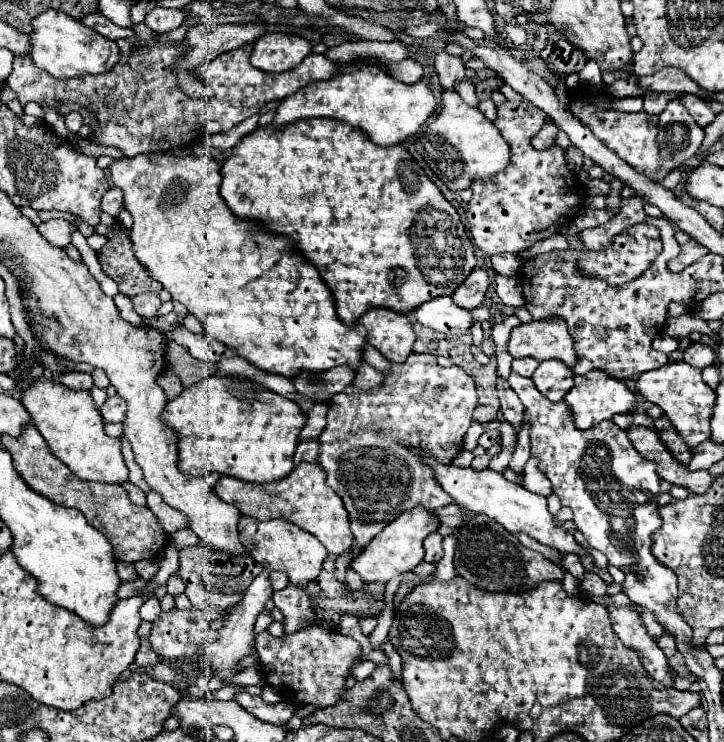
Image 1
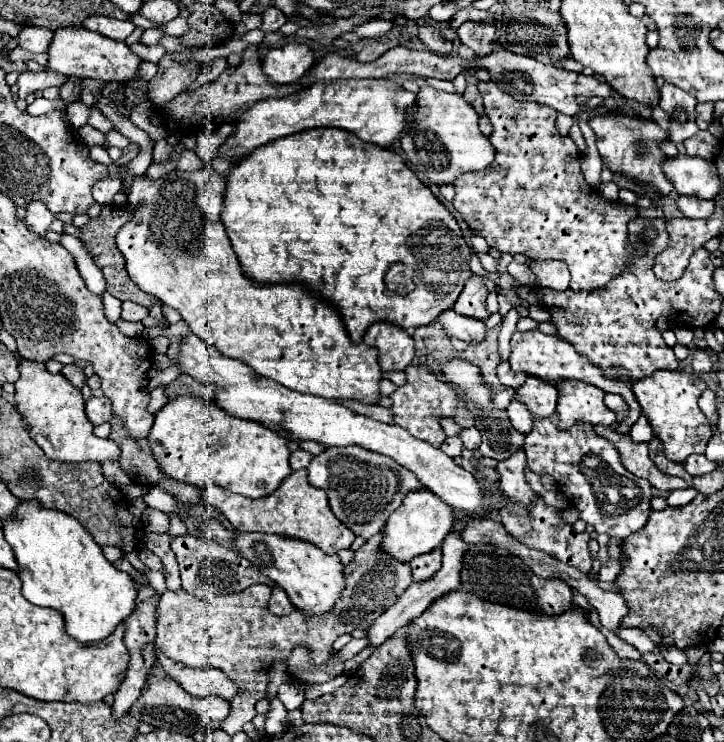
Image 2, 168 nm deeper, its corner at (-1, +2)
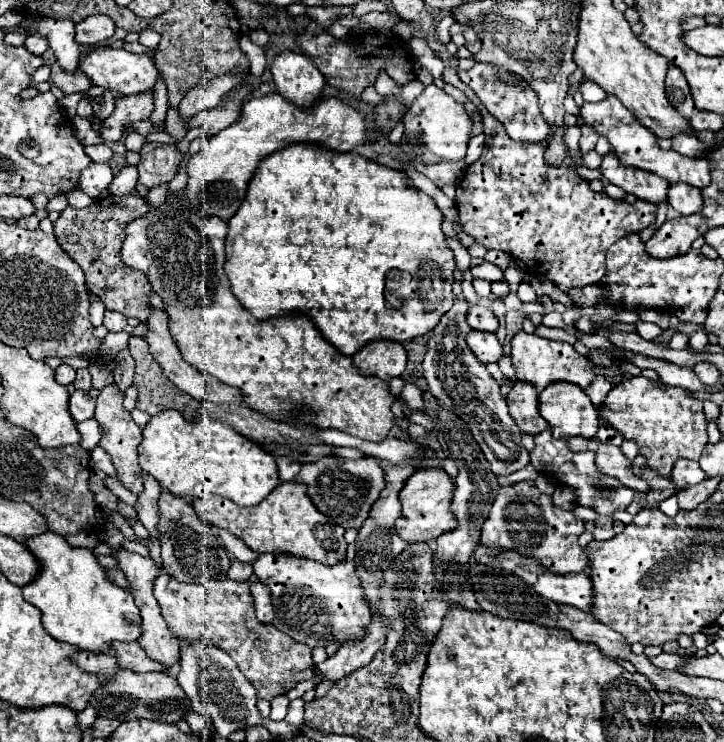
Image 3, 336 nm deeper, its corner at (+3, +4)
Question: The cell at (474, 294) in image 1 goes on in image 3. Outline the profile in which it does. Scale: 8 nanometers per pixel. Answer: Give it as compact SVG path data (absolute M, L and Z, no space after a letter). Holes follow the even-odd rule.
M471 306L469 308L467 324L473 330L481 330L481 332L497 332L497 328L499 328L497 316L493 312L489 312L487 308L481 308L481 306Z

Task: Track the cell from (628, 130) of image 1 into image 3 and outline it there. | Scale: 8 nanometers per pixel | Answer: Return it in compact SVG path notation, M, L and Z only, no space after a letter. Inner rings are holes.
M607 154L601 164L601 174L615 186L623 188L627 194L637 196L645 202L665 202L665 194L669 188L669 182L661 176L649 174L645 170L637 168L625 168L617 162L615 154Z

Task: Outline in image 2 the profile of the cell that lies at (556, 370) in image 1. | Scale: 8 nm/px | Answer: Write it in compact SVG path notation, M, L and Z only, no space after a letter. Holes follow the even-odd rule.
M527 376L525 384L517 390L517 396L521 402L527 404L529 412L533 416L545 418L555 412L559 392L557 392L555 384L547 384L545 380L541 380L537 376Z

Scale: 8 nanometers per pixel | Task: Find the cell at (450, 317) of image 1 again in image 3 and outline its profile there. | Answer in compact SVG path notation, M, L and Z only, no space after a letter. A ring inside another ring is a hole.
M473 330L467 338L469 348L473 350L473 354L483 362L483 364L491 364L491 362L499 362L499 358L505 354L503 352L503 344L497 340L495 334L481 334L477 330Z

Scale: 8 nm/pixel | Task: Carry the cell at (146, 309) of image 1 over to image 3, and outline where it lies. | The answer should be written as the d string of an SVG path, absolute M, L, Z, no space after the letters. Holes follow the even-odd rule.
M105 312L105 320L103 320L103 326L109 330L109 332L121 332L125 326L127 326L127 318L123 314L117 314L117 312Z

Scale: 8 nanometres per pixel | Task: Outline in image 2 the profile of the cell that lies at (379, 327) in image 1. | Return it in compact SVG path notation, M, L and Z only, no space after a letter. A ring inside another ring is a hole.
M375 322L367 328L363 342L377 348L383 370L405 370L415 356L415 342L407 330L391 322Z

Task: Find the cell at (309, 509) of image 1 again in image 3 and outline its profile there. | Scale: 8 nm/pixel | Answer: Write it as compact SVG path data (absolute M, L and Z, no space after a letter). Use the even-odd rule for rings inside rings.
M295 482L279 484L261 504L251 508L239 508L227 498L215 496L195 498L193 506L205 524L229 530L237 538L243 538L243 542L255 552L291 554L327 566L345 560L347 552L347 542L343 538L345 530L341 526L333 526L333 522L327 522L329 518L325 518L325 514L321 514L309 502L309 498L305 498L305 486L297 486Z

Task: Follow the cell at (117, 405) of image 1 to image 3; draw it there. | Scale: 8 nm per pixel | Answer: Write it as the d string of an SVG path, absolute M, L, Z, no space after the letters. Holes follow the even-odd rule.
M75 390L69 396L69 412L75 422L83 422L87 418L93 418L93 406L95 406L95 400L85 390Z

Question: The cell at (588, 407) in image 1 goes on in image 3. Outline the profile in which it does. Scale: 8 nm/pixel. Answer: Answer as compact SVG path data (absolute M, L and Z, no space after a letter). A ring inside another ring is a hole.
M553 382L539 392L539 414L551 426L553 438L593 438L599 428L597 408L579 386L569 382Z

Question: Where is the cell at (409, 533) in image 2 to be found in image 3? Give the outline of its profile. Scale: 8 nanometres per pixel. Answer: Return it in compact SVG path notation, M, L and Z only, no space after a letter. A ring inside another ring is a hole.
M419 468L411 474L411 478L405 482L403 490L399 492L399 500L403 504L401 516L395 522L395 530L405 542L435 542L441 534L453 530L457 526L457 518L451 510L451 500L453 500L455 484L453 480L445 474L445 470L439 468Z

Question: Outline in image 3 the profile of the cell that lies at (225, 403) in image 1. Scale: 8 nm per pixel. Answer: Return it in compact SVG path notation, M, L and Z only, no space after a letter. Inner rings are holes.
M175 410L155 414L143 428L143 440L137 446L139 466L149 472L173 496L203 498L217 494L237 506L259 504L277 484L277 464L261 446L241 438L233 428L217 420L187 422Z

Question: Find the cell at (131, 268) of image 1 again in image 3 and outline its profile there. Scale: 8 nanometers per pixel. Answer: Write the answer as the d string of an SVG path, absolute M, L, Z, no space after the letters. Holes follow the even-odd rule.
M125 194L125 196L105 196L97 198L91 206L75 210L67 206L61 216L53 222L55 240L59 246L83 268L85 282L93 294L101 298L107 310L121 312L125 316L133 316L143 322L149 316L149 280L143 280L143 274L135 268L129 268L121 260L121 244L125 240L125 228L135 214L145 214L149 210L147 202L141 196Z

